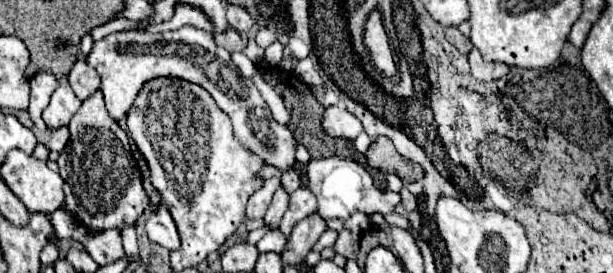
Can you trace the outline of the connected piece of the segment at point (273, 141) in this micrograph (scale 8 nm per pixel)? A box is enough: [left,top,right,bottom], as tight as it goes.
[86,26,300,194]

